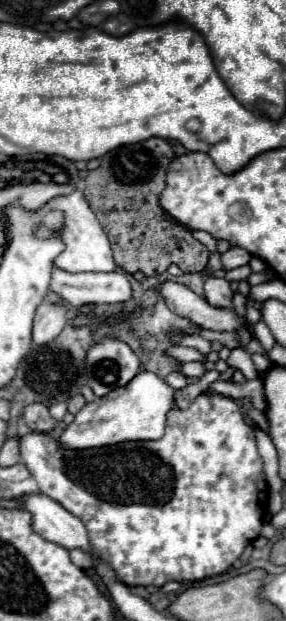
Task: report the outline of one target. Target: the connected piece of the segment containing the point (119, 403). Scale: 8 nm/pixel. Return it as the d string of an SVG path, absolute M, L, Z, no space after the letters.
M141 370L125 388L115 388L109 396L97 398L81 408L57 442L65 450L87 450L129 440L157 440L163 436L165 416L173 408L173 396L175 390L157 374Z

